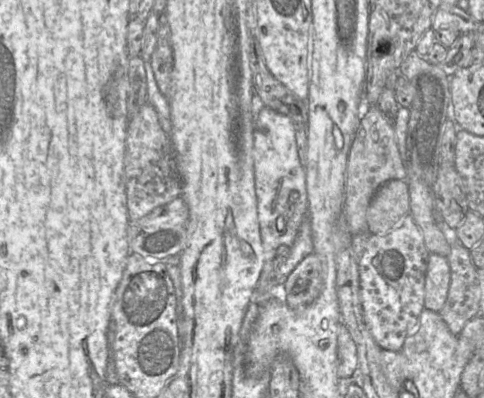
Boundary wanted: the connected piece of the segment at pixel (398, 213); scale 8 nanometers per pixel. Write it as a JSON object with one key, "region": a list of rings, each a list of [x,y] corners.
{"region":[[[390,180],[373,196],[367,210],[368,232],[386,234],[409,214],[409,188],[404,180]]]}

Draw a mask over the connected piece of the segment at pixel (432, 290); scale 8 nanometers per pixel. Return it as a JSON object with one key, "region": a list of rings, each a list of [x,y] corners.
{"region":[[[435,253],[428,257],[425,276],[424,308],[439,312],[446,301],[451,279],[447,258]]]}

